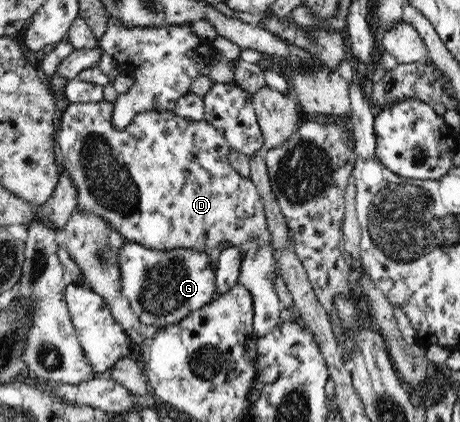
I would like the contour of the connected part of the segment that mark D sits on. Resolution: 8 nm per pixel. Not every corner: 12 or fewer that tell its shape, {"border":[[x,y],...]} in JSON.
{"border":[[175,110],[56,132],[78,208],[147,249],[238,247],[260,338],[281,321],[263,198]]}

